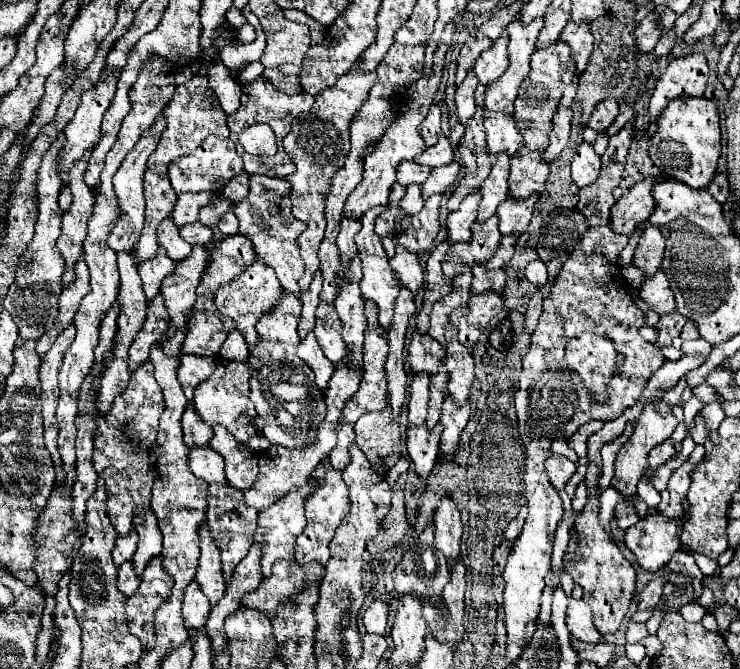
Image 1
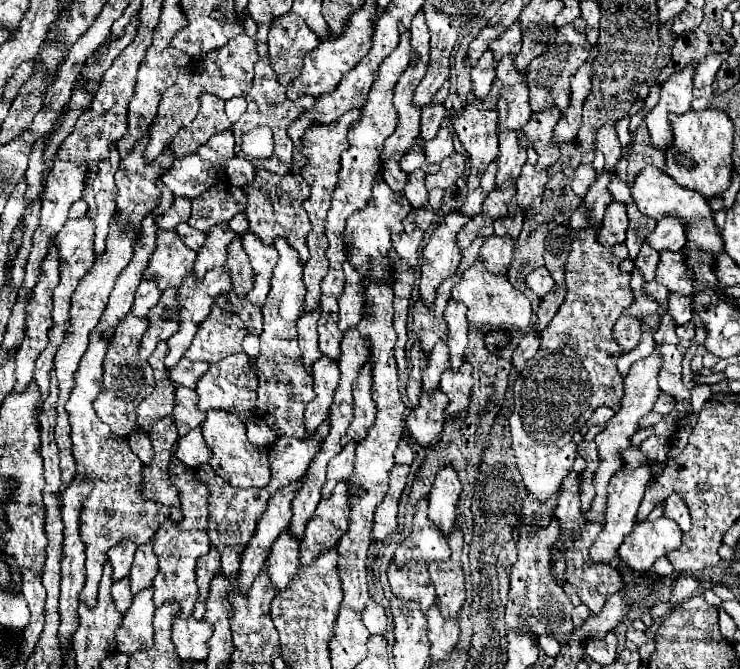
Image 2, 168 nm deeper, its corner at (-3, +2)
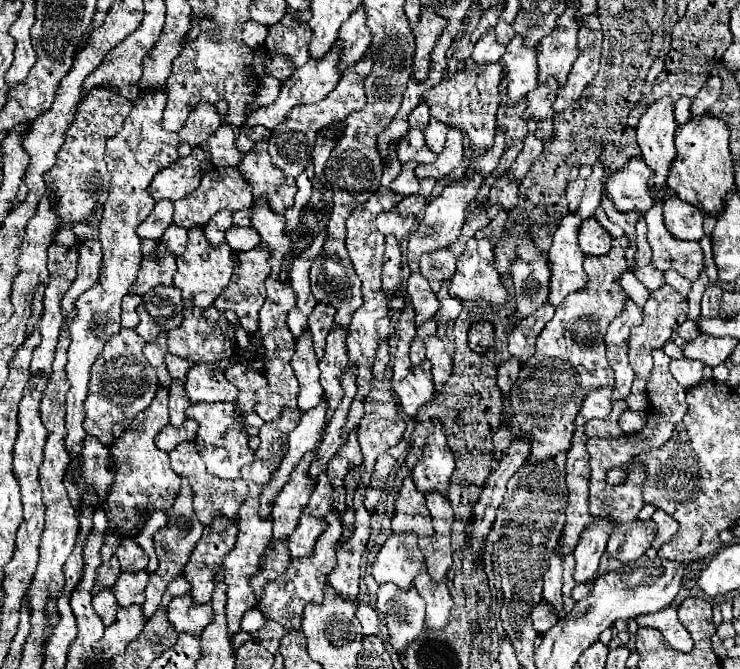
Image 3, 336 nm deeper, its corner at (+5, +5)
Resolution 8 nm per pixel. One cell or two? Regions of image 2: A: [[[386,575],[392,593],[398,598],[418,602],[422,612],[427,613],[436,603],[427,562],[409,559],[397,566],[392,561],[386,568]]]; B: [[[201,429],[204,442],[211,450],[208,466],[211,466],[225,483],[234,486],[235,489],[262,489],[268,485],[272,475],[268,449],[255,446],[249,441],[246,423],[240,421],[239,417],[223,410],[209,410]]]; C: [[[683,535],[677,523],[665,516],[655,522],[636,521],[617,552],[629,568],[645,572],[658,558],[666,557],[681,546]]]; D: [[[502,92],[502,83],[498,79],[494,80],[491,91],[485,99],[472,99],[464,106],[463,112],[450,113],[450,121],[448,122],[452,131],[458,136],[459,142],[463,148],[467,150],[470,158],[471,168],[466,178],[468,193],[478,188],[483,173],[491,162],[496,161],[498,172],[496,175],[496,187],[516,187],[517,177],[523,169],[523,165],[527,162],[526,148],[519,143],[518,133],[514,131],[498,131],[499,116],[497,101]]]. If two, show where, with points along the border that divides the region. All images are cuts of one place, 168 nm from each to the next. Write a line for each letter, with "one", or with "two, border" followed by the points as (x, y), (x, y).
A: one
B: one
C: one
D: two, border (498, 131), (498, 153), (496, 160)

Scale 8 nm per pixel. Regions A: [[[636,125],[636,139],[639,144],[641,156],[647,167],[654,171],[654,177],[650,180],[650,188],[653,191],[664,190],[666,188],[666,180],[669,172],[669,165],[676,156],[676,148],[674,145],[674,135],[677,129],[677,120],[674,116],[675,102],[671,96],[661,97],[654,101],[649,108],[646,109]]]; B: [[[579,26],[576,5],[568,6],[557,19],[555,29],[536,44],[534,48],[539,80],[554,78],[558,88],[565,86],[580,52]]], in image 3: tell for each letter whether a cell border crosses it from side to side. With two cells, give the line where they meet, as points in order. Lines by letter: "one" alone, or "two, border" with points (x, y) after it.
A: one
B: one

